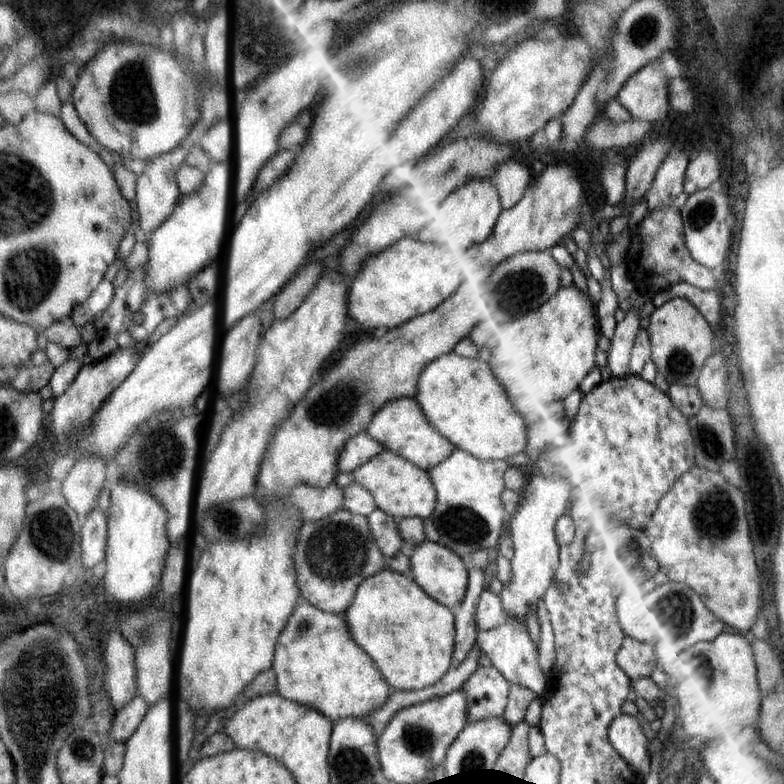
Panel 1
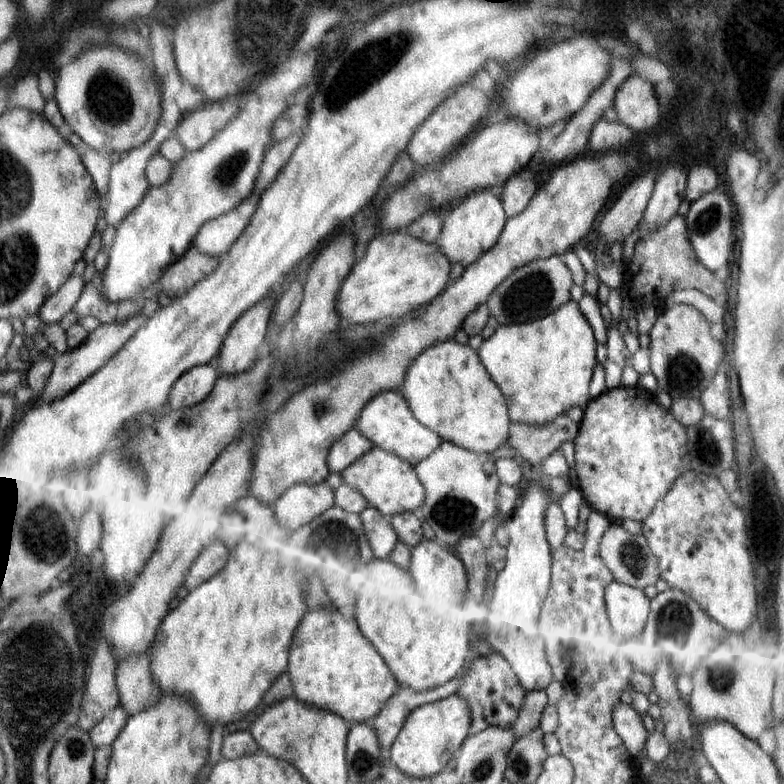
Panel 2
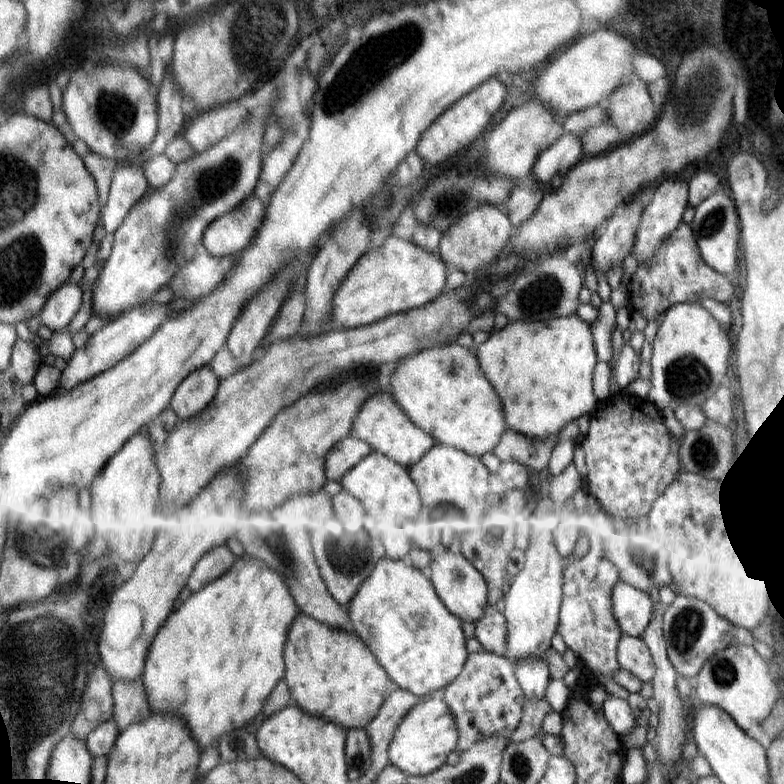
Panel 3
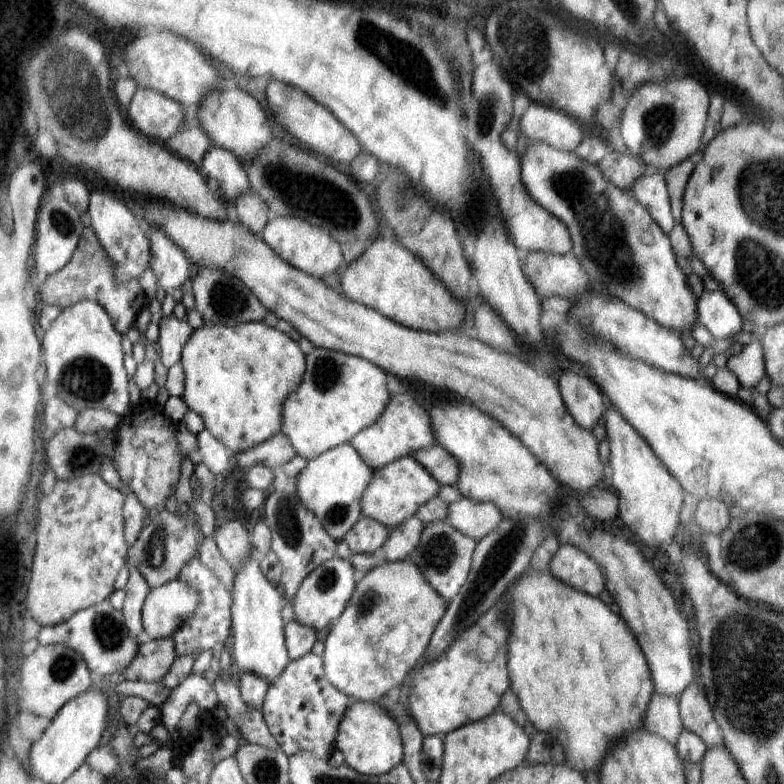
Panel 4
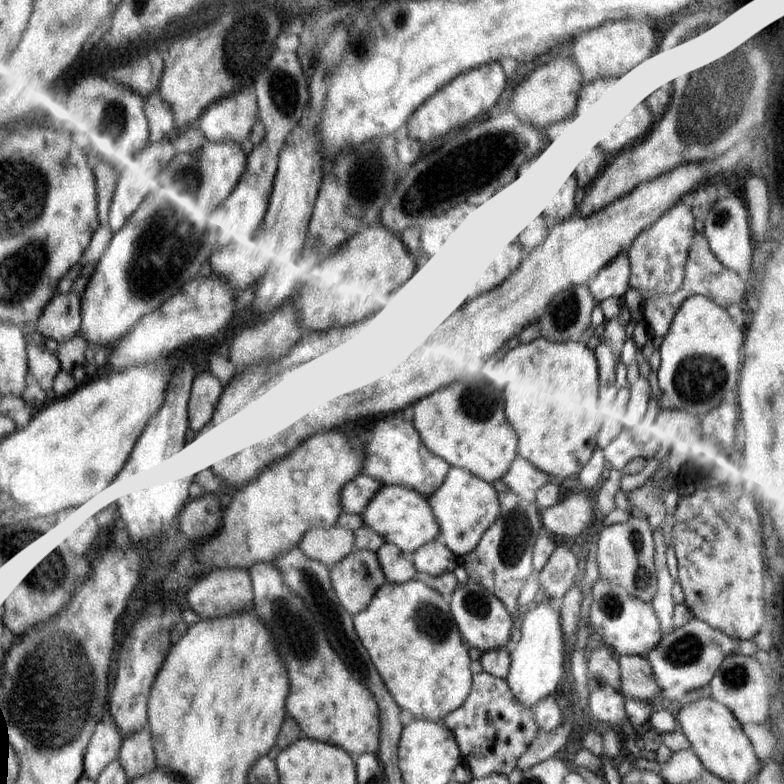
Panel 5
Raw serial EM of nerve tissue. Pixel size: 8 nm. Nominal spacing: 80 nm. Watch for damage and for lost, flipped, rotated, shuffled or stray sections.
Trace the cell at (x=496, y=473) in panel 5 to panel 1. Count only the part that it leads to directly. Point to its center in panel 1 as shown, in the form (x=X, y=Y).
(x=462, y=398)

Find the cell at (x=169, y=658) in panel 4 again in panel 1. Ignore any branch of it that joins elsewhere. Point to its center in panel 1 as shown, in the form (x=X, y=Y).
(x=637, y=659)

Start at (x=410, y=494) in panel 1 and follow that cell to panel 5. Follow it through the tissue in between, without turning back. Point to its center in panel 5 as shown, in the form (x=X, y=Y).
(x=403, y=518)

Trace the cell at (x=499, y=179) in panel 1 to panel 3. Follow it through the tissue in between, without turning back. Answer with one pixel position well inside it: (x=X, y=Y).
(x=524, y=202)

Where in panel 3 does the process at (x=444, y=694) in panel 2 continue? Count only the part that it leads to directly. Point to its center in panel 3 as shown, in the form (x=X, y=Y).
(x=382, y=731)

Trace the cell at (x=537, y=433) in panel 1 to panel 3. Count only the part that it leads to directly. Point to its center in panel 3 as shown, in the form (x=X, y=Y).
(x=535, y=454)

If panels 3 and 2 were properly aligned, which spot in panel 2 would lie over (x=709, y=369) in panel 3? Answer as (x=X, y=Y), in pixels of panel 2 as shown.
(x=707, y=368)

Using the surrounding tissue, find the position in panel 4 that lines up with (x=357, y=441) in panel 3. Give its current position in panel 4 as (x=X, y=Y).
(x=420, y=442)

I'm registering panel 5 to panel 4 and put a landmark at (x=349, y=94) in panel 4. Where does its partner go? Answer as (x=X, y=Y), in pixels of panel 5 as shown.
(x=418, y=78)

